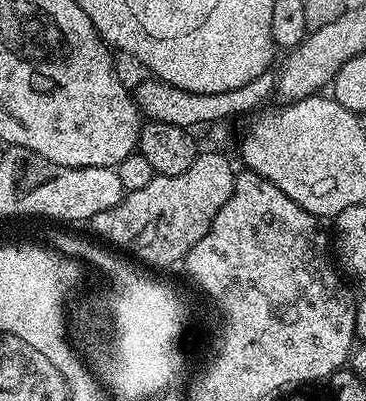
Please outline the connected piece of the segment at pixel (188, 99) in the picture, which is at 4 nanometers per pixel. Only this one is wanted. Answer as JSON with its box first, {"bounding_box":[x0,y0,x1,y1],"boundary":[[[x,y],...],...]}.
{"bounding_box":[134,72,276,129],"boundary":[[[266,72],[253,78],[246,85],[238,89],[226,90],[224,93],[198,94],[163,83],[152,77],[146,78],[137,89],[134,89],[135,103],[143,116],[149,120],[164,121],[165,124],[174,124],[187,129],[194,128],[198,123],[215,123],[229,120],[228,117],[246,113],[260,106],[276,89],[276,77],[273,72]]]}

